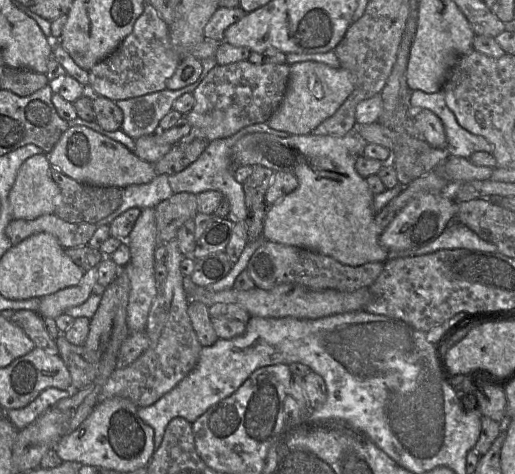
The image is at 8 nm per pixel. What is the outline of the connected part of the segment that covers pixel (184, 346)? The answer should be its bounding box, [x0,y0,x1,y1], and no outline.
[99,237,202,407]

